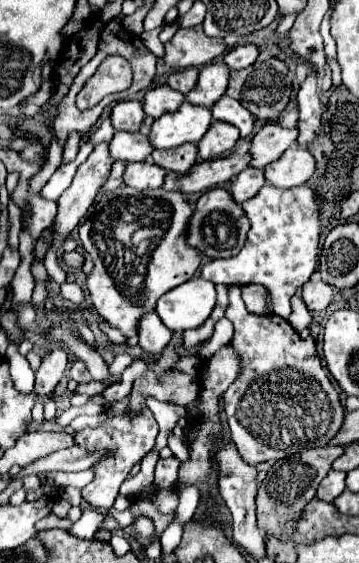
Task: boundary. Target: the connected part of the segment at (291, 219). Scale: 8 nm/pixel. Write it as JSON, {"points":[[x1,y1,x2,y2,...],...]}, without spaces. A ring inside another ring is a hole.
{"points":[[266,184,254,198,242,202,242,208,250,220,248,240,244,248,226,260,210,260,202,266,202,278,214,284,226,286,244,286,244,284,262,284,272,294,274,314,280,318,290,316,290,298,294,292,310,280,318,266,320,254,320,210,318,196,308,186,296,188,276,188]]}

